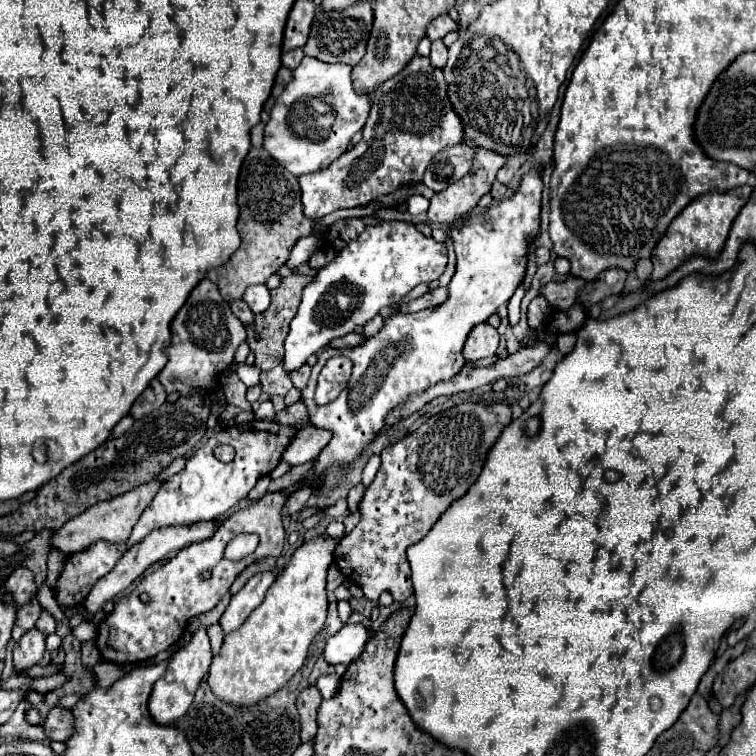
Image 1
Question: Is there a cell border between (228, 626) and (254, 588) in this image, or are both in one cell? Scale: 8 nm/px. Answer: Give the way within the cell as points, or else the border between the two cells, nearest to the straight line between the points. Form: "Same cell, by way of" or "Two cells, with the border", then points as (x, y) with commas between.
Same cell, by way of (236, 605)

